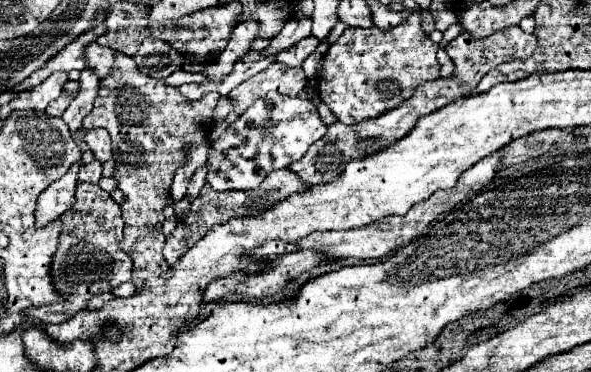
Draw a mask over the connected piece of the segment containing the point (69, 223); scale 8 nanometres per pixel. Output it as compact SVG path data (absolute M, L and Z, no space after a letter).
M79 183L75 193L75 205L61 215L63 231L57 253L53 255L53 279L61 289L65 301L41 309L31 309L29 315L43 323L65 323L75 313L87 309L91 297L99 293L111 293L117 285L131 281L133 261L129 253L119 247L123 235L123 219L119 205L99 185Z

